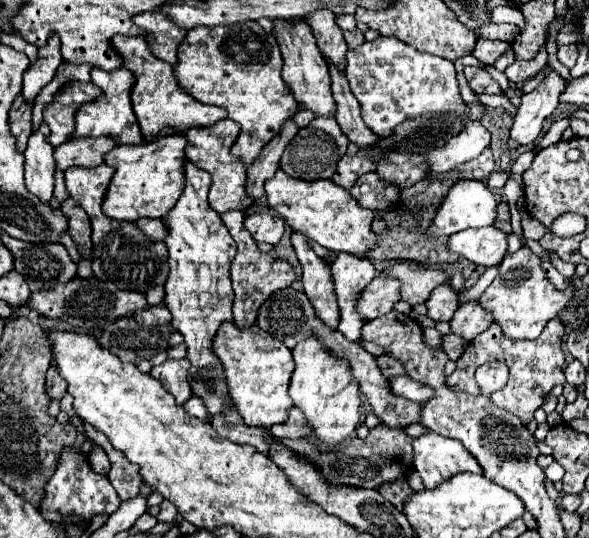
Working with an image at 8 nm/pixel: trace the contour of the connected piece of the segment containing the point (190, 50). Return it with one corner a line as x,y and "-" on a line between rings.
249,20
243,24
189,30
179,48
179,64
173,70
179,84
187,88
193,98
227,108
229,118
241,124
241,134
233,144
233,152
245,160
245,166
251,166
283,122
297,112
297,100
281,78
281,66
283,58
277,40
257,22

